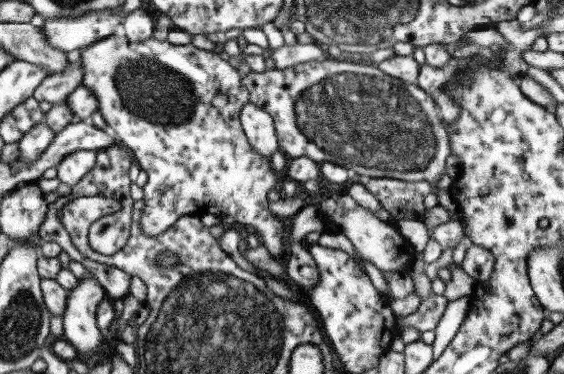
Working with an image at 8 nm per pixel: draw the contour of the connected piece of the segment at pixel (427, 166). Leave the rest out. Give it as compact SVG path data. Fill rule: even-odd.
M332 58L323 61L302 62L296 66L285 68L284 70L276 70L274 68L265 70L262 73L250 71L243 77L243 85L249 90L250 100L252 100L256 106L264 107L264 110L267 110L270 116L272 116L275 129L277 130L279 148L288 159L308 157L319 164L330 161L347 168L352 174L357 172L363 180L378 177L384 179L398 179L406 182L428 181L431 184L432 190L437 194L438 205L444 207L447 212L450 213L450 221L458 221L462 218L461 214L457 212L458 206L452 200L450 193L442 191L437 187L439 177L446 173L446 170L444 170L444 158L446 158L444 152L448 152L448 140L444 140L444 131L445 126L448 124L438 119L433 97L427 92L424 92L418 85L406 83L403 80L384 74L384 72L373 63L372 66L362 66L362 64L338 62L338 60Z

